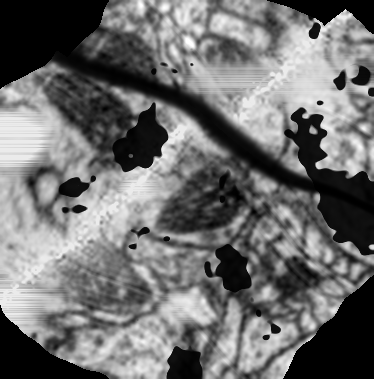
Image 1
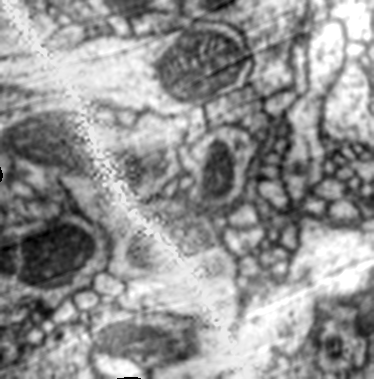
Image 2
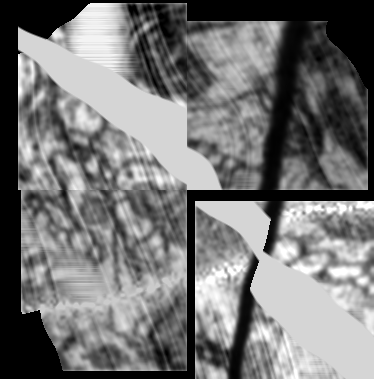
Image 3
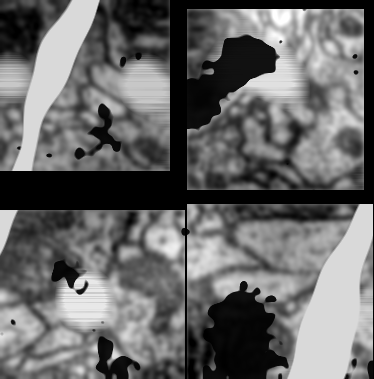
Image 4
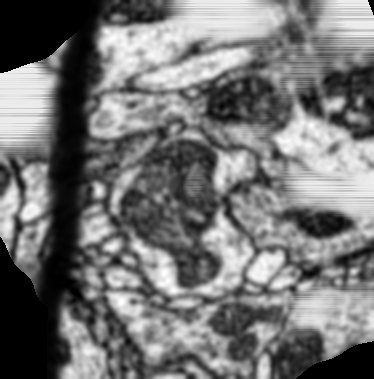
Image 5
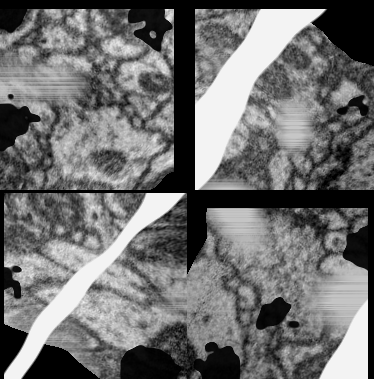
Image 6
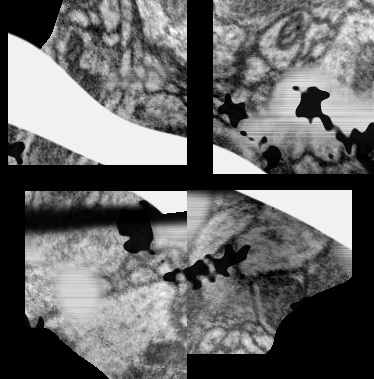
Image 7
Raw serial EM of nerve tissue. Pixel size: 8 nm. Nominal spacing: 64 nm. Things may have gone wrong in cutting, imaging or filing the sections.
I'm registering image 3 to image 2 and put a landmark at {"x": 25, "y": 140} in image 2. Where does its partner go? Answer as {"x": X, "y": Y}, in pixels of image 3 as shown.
{"x": 303, "y": 140}

